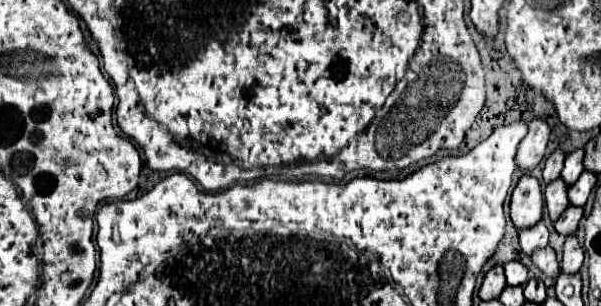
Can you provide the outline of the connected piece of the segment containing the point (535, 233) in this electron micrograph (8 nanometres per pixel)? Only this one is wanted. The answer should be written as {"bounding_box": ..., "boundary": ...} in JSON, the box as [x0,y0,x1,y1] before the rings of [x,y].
{"bounding_box":[518,221,548,255],"boundary":[[[542,221],[536,227],[522,229],[518,233],[520,233],[520,247],[526,255],[532,255],[536,249],[544,249],[544,245],[548,245],[548,229]]]}

